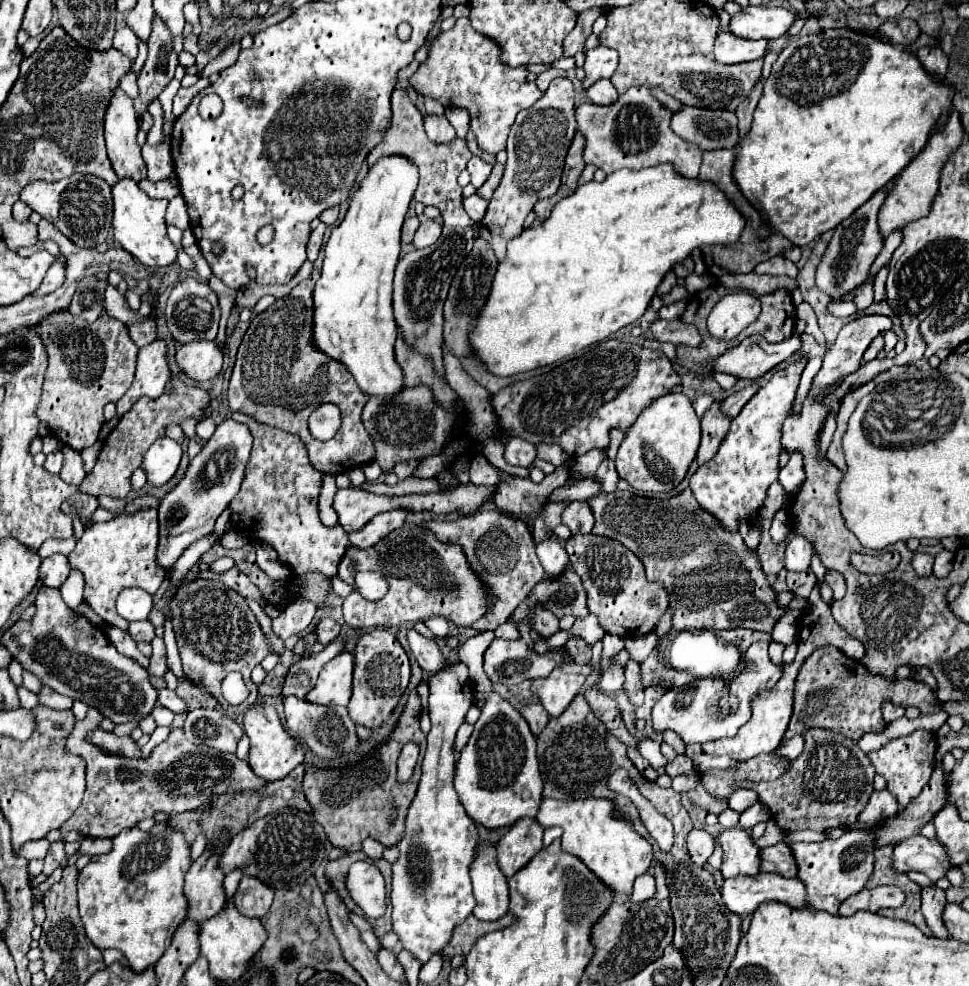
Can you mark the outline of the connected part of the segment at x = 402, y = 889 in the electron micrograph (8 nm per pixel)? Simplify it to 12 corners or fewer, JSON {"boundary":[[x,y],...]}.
{"boundary":[[430,677],[428,749],[392,865],[392,921],[426,963],[472,913],[478,829],[454,791],[474,703]]}

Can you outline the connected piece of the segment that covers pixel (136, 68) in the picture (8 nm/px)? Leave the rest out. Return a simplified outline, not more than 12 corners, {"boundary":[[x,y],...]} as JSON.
{"boundary":[[138,42],[138,56],[132,66],[137,75],[148,54],[147,44]]}

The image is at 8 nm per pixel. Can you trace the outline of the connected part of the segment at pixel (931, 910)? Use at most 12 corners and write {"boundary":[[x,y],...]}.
{"boundary":[[922,889],[922,915],[932,935],[950,939],[942,923],[944,891]]}

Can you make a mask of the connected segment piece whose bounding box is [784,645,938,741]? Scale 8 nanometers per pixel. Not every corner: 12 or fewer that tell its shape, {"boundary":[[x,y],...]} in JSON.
{"boundary":[[820,647],[794,685],[786,739],[882,731],[882,701],[936,713],[930,687],[886,681]]}

